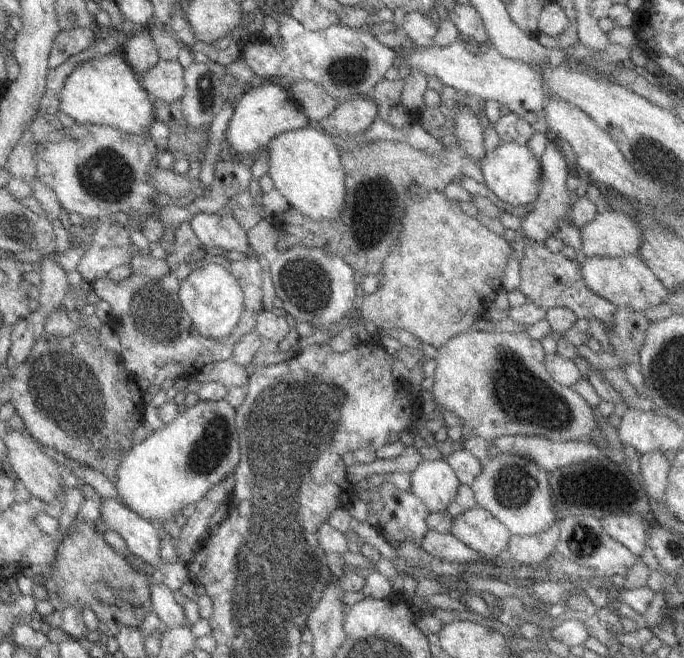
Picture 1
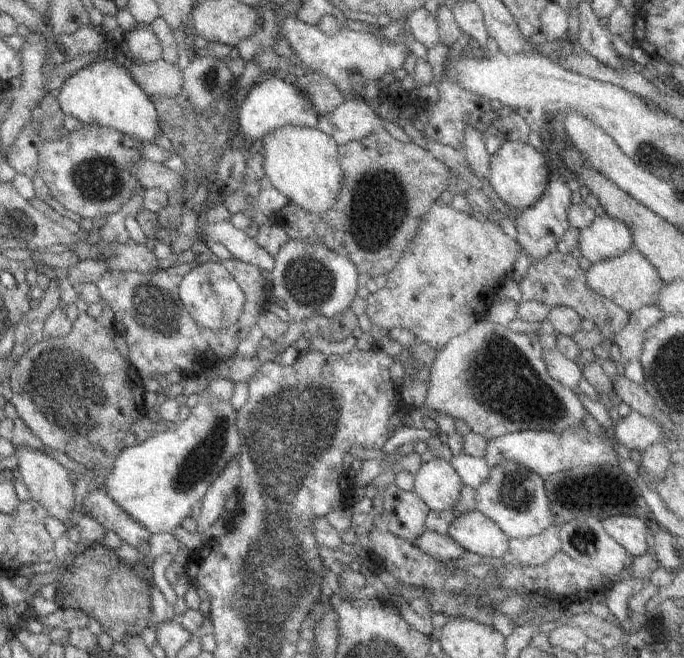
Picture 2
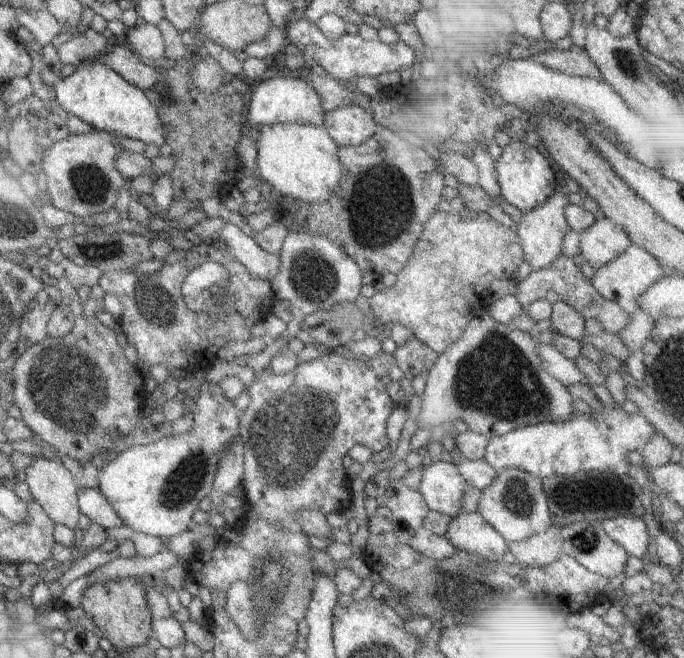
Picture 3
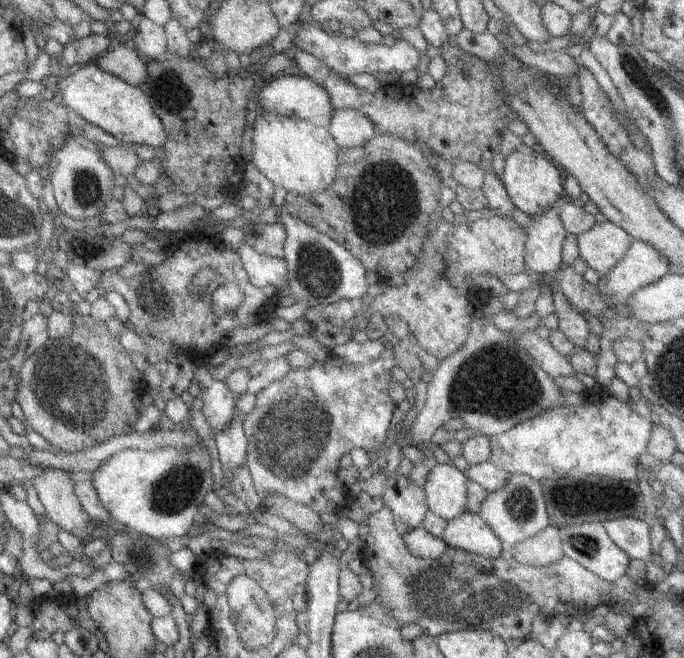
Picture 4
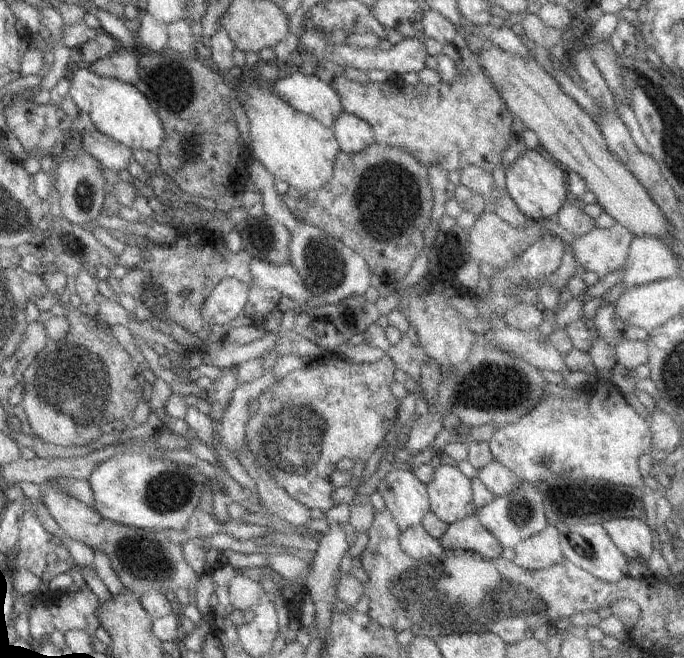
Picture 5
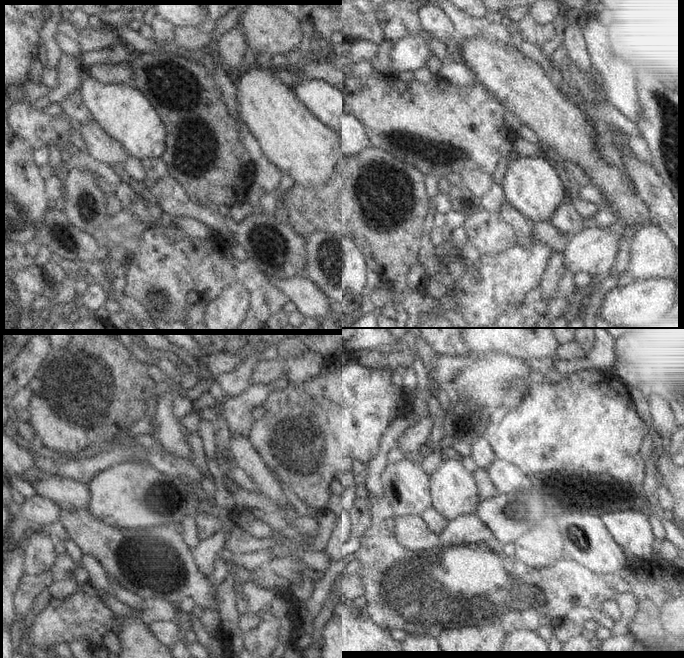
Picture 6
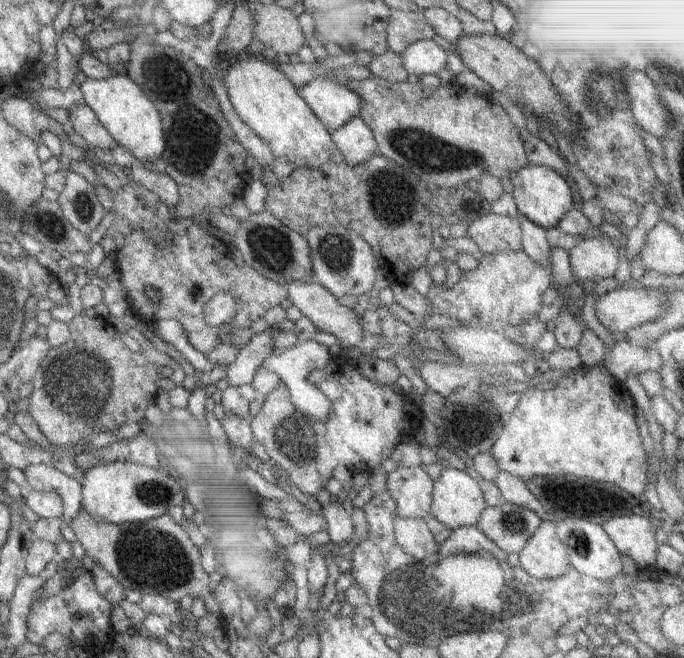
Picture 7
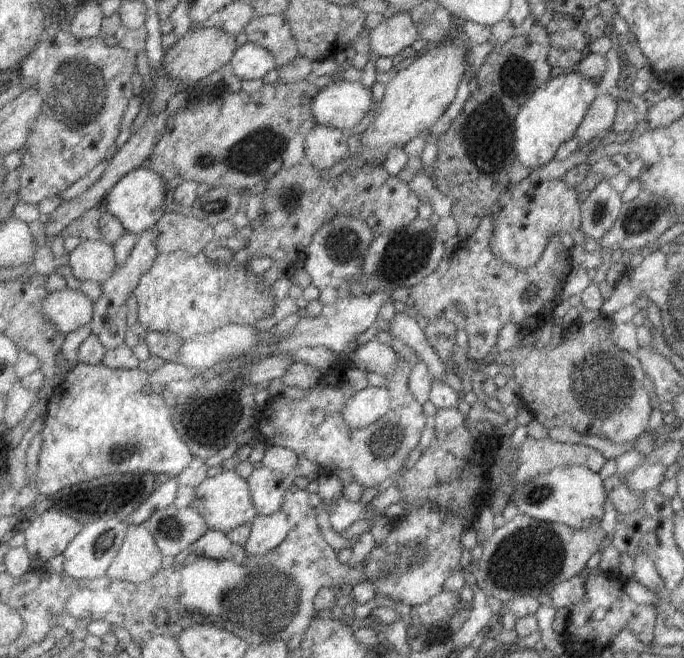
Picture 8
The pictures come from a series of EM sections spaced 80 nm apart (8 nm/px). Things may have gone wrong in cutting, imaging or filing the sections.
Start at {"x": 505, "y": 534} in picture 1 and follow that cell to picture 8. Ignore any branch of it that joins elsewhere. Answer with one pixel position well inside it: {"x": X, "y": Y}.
{"x": 214, "y": 545}

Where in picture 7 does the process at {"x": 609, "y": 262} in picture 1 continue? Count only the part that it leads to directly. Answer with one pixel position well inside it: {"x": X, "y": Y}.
{"x": 664, "y": 252}

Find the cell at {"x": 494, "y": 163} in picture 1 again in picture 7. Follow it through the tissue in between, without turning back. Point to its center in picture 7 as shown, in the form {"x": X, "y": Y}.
{"x": 541, "y": 195}

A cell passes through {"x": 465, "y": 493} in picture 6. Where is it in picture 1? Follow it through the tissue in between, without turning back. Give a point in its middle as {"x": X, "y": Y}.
{"x": 433, "y": 481}

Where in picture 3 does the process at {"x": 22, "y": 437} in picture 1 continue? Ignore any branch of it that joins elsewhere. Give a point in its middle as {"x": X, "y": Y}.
{"x": 51, "y": 484}

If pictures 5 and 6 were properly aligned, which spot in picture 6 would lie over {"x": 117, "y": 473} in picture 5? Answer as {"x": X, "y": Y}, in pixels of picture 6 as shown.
{"x": 119, "y": 478}

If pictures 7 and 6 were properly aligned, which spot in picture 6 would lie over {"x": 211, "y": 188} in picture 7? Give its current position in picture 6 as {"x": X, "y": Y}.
{"x": 216, "y": 192}

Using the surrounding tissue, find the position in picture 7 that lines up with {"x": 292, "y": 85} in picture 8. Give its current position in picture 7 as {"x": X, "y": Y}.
{"x": 391, "y": 85}

